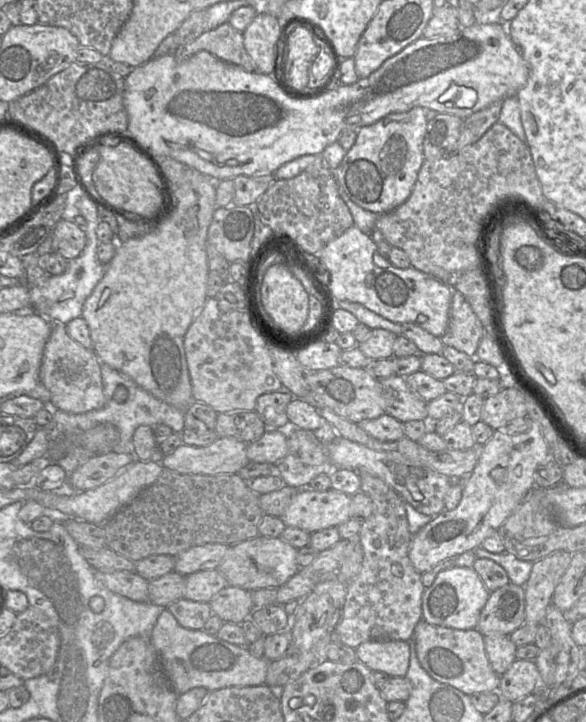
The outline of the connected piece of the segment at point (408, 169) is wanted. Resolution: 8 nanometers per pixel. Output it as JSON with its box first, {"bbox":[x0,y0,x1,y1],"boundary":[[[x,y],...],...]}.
{"bbox":[334,106,427,214],"boundary":[[[416,106],[405,112],[390,113],[373,124],[359,128],[355,143],[334,170],[338,187],[355,204],[376,214],[383,214],[400,206],[410,196],[424,162],[423,142],[427,123],[425,108]]]}

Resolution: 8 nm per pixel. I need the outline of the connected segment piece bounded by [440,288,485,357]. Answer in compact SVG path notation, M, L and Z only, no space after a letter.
M453 288L449 324L445 334L440 337L442 343L475 357L479 342L484 335L485 328L472 307L466 298Z

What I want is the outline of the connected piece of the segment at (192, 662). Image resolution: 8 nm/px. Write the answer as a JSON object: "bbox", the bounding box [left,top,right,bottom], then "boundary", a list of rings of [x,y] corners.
{"bbox":[149,609,270,694],"boundary":[[[164,609],[149,634],[162,668],[177,694],[195,687],[215,691],[231,686],[257,686],[265,684],[270,660],[253,656],[247,646],[239,646],[209,635],[204,630],[182,627],[173,614]]]}

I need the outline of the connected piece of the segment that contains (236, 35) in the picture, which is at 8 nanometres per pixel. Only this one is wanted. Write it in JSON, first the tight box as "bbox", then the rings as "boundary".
{"bbox":[174,22,255,71],"boundary":[[[228,22],[215,29],[206,30],[191,43],[179,46],[174,56],[178,61],[183,61],[201,50],[247,71],[255,71],[254,63],[244,47],[243,34]]]}

